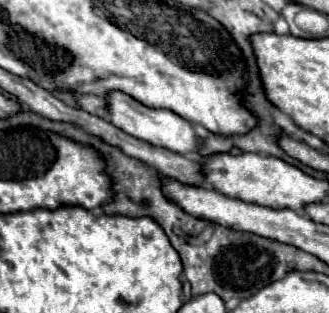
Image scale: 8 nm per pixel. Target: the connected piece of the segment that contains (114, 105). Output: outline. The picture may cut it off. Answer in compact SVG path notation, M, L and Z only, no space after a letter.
M111 90L105 100L107 100L107 110L109 110L109 122L113 122L113 126L121 128L123 132L127 132L139 140L145 140L153 146L161 146L171 152L177 152L177 154L195 152L199 148L199 142L197 142L197 136L195 136L191 124L185 118L177 116L175 112L161 110L161 108L149 108L149 106L141 104L139 100L135 100L133 96L119 92L119 90Z

